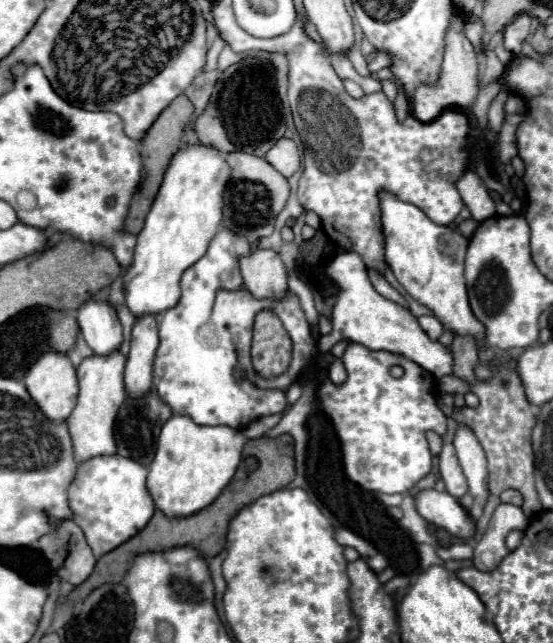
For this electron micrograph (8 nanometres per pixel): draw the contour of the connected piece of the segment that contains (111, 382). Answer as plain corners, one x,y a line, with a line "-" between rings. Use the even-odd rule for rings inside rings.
116,349
110,355
90,355
78,367
78,381
80,381
78,403
76,403
74,411
70,413
70,417
66,419
68,429
72,433
72,443
76,449
78,463
86,461
88,457
116,453
112,427
114,427
116,413
126,399
124,365
126,365
126,357
122,355
120,349

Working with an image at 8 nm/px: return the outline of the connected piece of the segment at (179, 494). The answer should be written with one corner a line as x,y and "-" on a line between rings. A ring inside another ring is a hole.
172,415
160,433
156,457
148,471
148,491
154,505
170,517
186,517
208,507
234,477
244,449
240,429
196,425
188,415

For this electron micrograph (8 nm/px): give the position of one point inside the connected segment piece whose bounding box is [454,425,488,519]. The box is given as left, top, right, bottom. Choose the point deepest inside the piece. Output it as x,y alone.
470,454

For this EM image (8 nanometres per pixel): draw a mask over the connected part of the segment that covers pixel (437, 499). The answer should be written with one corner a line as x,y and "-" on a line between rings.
422,489
414,495
416,511
430,523
450,531
456,537
474,537
474,521
466,509
450,493
440,493
436,489

